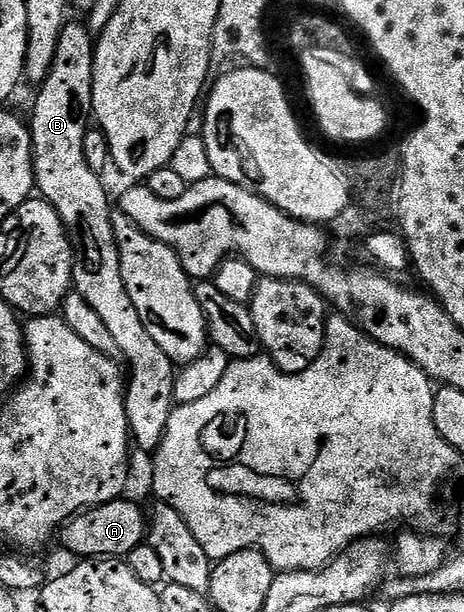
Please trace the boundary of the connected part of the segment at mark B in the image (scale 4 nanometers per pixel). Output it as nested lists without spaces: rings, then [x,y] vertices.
[[[65,23],[60,31],[58,46],[54,50],[54,62],[50,66],[50,74],[39,85],[36,96],[36,105],[32,108],[32,120],[30,119],[30,131],[32,134],[32,169],[36,171],[35,191],[58,214],[58,218],[64,223],[64,229],[68,232],[68,238],[74,249],[75,263],[72,265],[72,283],[74,291],[82,294],[90,306],[106,322],[114,342],[118,342],[118,350],[121,357],[128,359],[127,371],[130,375],[126,380],[124,393],[124,405],[126,406],[126,418],[128,419],[128,431],[133,445],[136,444],[142,451],[148,454],[155,453],[160,447],[162,438],[166,434],[166,426],[170,422],[170,414],[174,407],[173,396],[175,394],[175,380],[177,369],[172,359],[146,334],[146,326],[138,318],[138,310],[134,310],[134,302],[130,302],[130,294],[126,294],[126,286],[122,282],[122,266],[118,246],[112,229],[113,209],[108,208],[108,192],[104,189],[101,173],[90,170],[86,166],[86,153],[82,150],[82,142],[90,130],[90,117],[92,110],[92,87],[94,86],[94,58],[96,46],[93,33],[87,23]]]

